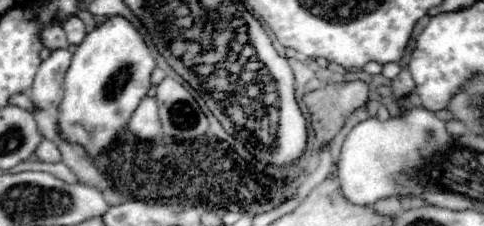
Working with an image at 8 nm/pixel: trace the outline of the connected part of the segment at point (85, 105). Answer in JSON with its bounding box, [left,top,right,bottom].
[57,16,157,154]

